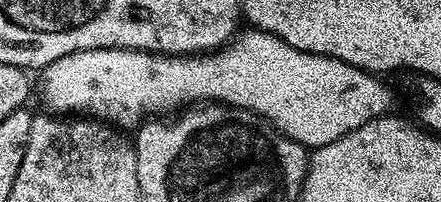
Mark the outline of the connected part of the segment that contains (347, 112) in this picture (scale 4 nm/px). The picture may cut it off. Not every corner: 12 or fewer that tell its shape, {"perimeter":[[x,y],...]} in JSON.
{"perimeter":[[254,27],[209,53],[90,49],[44,106],[120,130],[232,105],[311,151],[394,110],[382,76]]}

